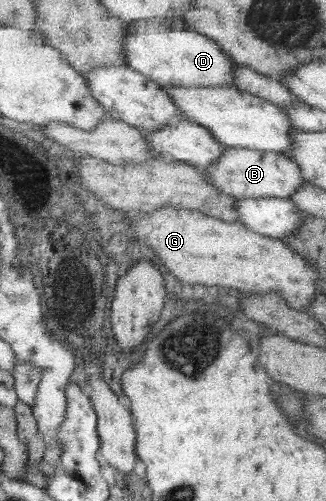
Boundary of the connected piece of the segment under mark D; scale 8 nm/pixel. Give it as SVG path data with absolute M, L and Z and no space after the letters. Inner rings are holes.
M170 17L136 19L130 22L123 56L128 66L164 86L222 87L234 85L235 62L213 39L186 29Z

